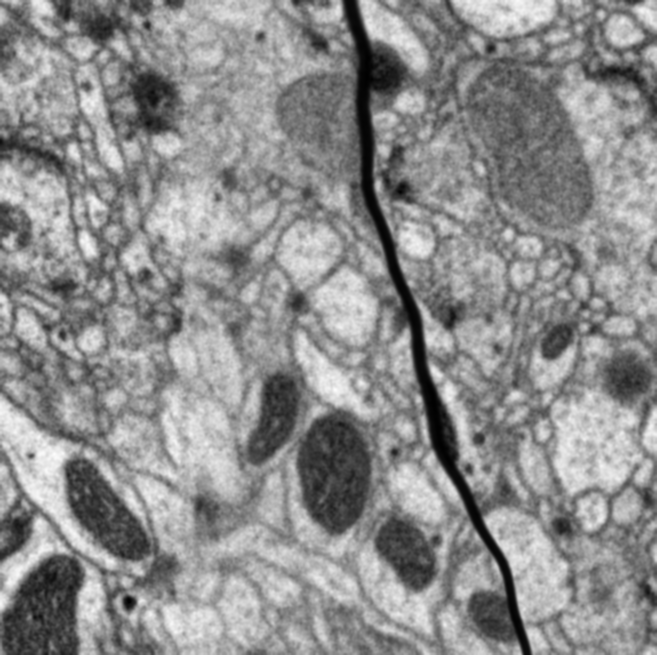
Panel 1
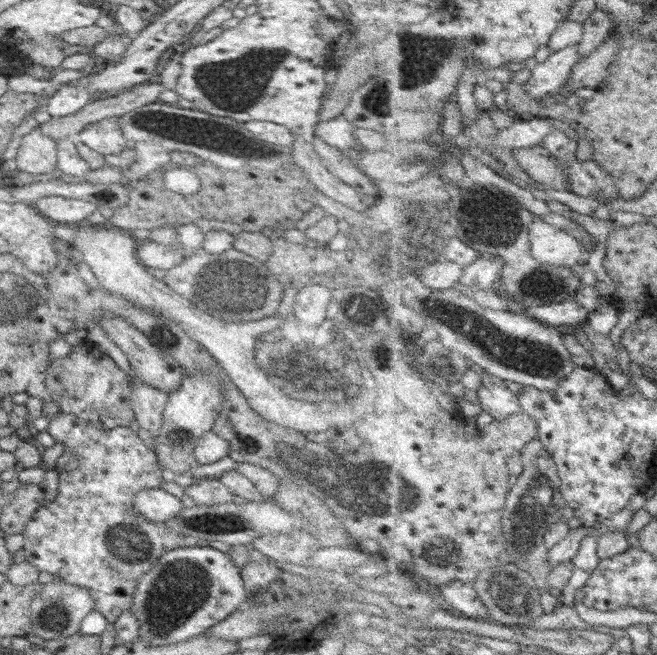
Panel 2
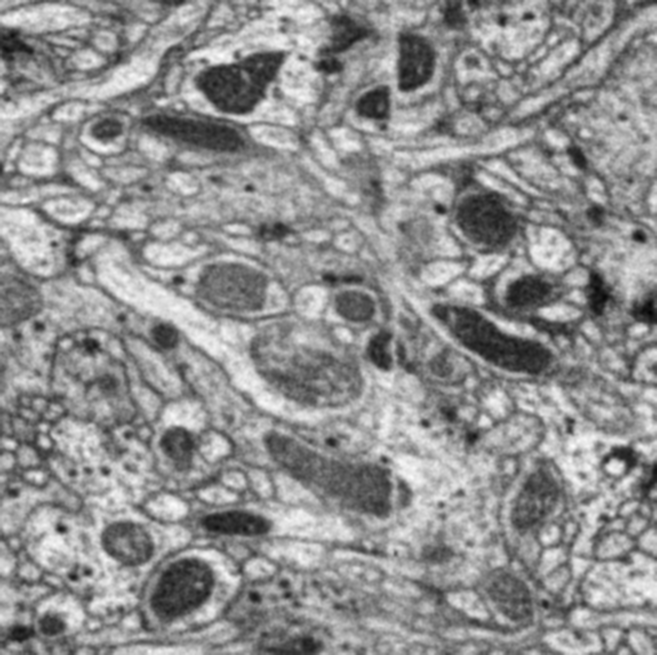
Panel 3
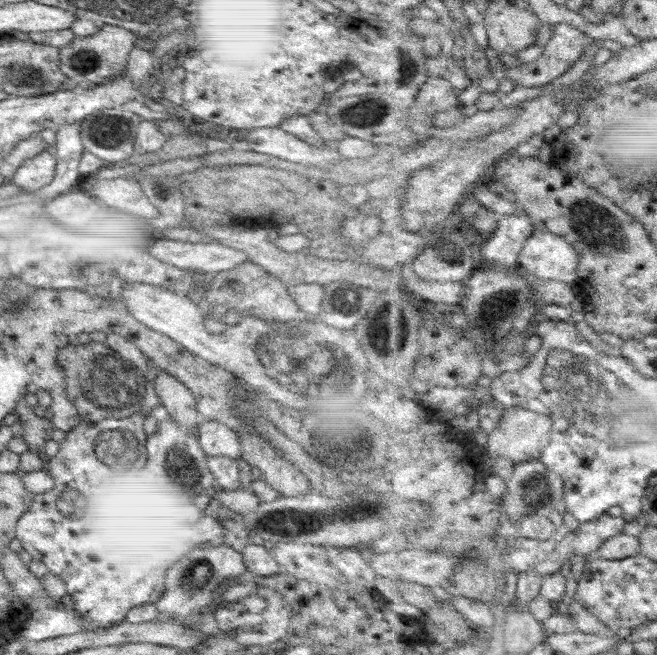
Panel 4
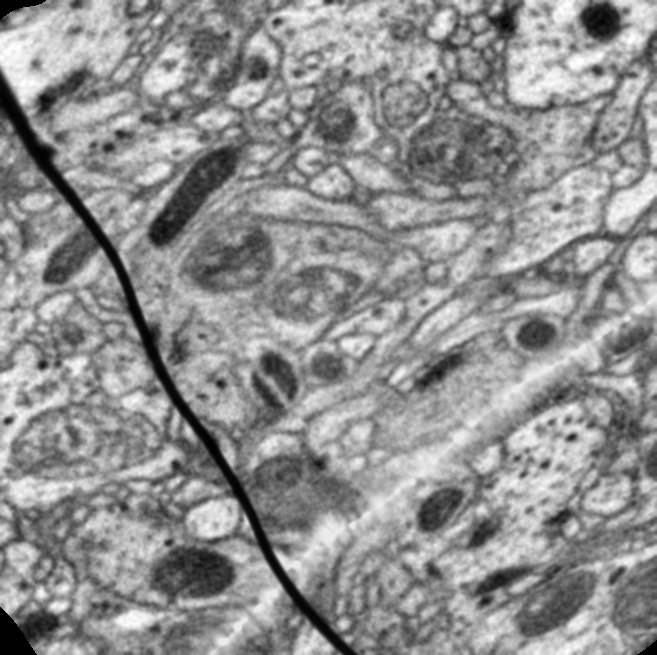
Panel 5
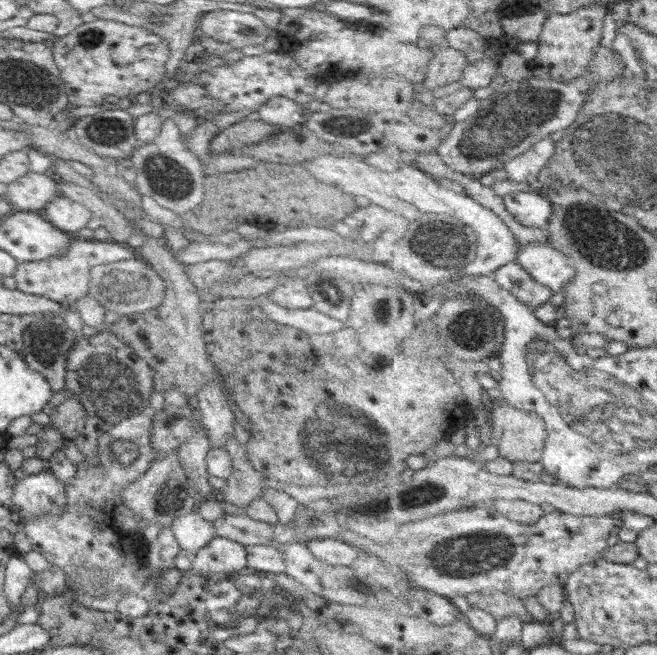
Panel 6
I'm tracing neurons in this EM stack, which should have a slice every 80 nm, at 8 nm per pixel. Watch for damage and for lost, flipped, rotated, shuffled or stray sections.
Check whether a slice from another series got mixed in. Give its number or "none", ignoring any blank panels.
1

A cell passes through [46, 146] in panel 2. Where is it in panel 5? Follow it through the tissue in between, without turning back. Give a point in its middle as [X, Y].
[642, 256]

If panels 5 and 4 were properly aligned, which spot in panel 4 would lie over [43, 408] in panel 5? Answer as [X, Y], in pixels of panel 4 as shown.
[606, 453]

